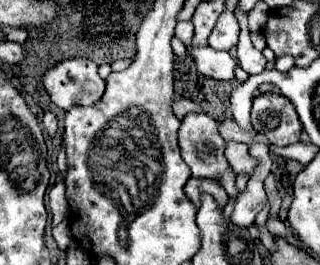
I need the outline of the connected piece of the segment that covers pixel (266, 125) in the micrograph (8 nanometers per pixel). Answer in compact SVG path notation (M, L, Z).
M259 94L253 100L251 124L275 146L289 146L301 138L301 122L293 104L281 94Z

